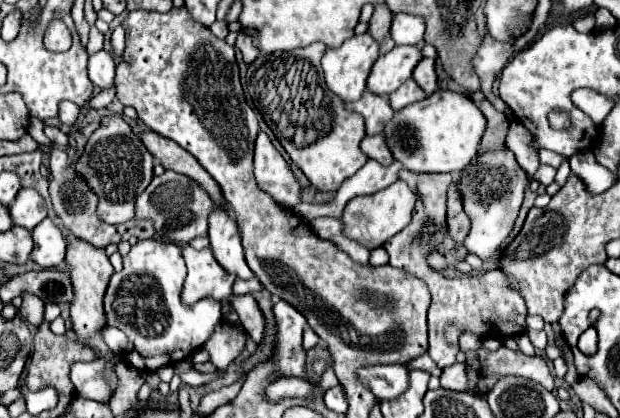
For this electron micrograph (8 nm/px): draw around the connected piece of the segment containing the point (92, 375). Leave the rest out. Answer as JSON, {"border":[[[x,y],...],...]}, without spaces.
{"border":[[[97,358],[93,363],[77,363],[70,370],[70,379],[79,393],[79,397],[93,399],[93,401],[107,401],[109,387],[105,383],[106,371],[114,368],[103,358]]]}

